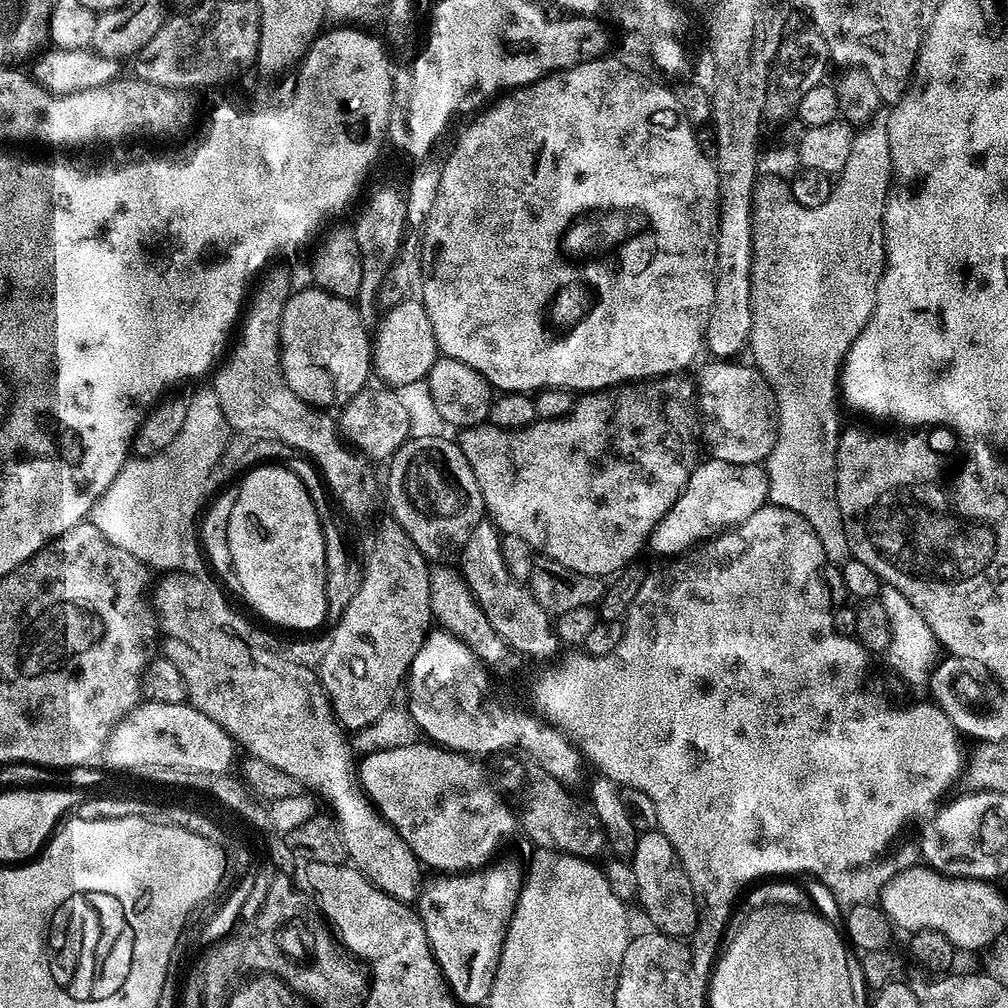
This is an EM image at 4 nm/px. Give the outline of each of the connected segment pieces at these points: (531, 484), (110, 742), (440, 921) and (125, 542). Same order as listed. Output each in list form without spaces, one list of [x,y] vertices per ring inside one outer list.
[[[671,374],[654,376],[646,380],[637,380],[627,384],[618,384],[614,388],[590,392],[581,395],[572,405],[572,411],[556,420],[537,418],[525,428],[502,428],[491,422],[481,422],[465,427],[458,436],[460,449],[474,462],[476,475],[482,478],[484,490],[484,506],[491,523],[501,533],[517,535],[525,539],[533,550],[541,548],[543,555],[556,564],[566,566],[578,574],[612,578],[624,571],[633,563],[632,560],[649,543],[651,534],[663,522],[663,518],[682,494],[686,482],[690,482],[690,474],[696,469],[702,452],[702,416],[697,405],[697,385],[687,380],[687,375]]]
[[[150,700],[137,704],[118,721],[104,743],[103,755],[108,756],[112,768],[151,770],[154,766],[184,764],[206,772],[227,773],[236,756],[235,751],[228,732],[193,708],[191,703],[167,704]]]
[[[489,863],[475,870],[467,870],[459,874],[436,874],[432,881],[423,885],[418,897],[418,915],[424,923],[426,936],[432,946],[432,953],[452,990],[452,995],[461,1005],[483,1005],[488,999],[492,983],[500,962],[504,939],[512,916],[516,913],[516,903],[520,898],[522,887],[522,868],[516,864]]]
[[[208,387],[194,393],[188,400],[186,422],[182,422],[178,438],[174,438],[170,446],[166,446],[161,452],[155,452],[153,456],[136,456],[125,460],[114,482],[110,482],[110,486],[94,502],[90,523],[98,526],[98,530],[102,530],[106,539],[114,542],[114,546],[134,554],[134,558],[148,565],[149,569],[179,569],[183,565],[180,563],[184,560],[184,547],[188,544],[188,535],[191,532],[193,535],[194,525],[202,512],[200,499],[204,496],[204,490],[209,487],[210,470],[213,470],[215,463],[222,458],[229,437],[230,429],[222,414],[222,406],[218,402],[216,391]]]

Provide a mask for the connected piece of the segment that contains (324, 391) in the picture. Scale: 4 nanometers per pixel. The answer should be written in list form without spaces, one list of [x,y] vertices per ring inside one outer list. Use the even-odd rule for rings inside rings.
[[[319,286],[293,291],[284,303],[284,313],[280,319],[280,368],[284,371],[284,380],[288,388],[298,394],[306,403],[321,410],[343,406],[364,390],[370,380],[372,367],[372,340],[365,317],[351,299],[327,292]]]

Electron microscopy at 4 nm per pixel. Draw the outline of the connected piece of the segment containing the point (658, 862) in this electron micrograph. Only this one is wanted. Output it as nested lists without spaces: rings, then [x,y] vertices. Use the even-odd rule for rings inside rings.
[[[644,830],[639,833],[636,853],[630,858],[632,876],[636,879],[636,896],[648,915],[648,920],[657,932],[677,938],[691,937],[696,929],[698,894],[692,888],[690,878],[670,842],[659,830]]]

